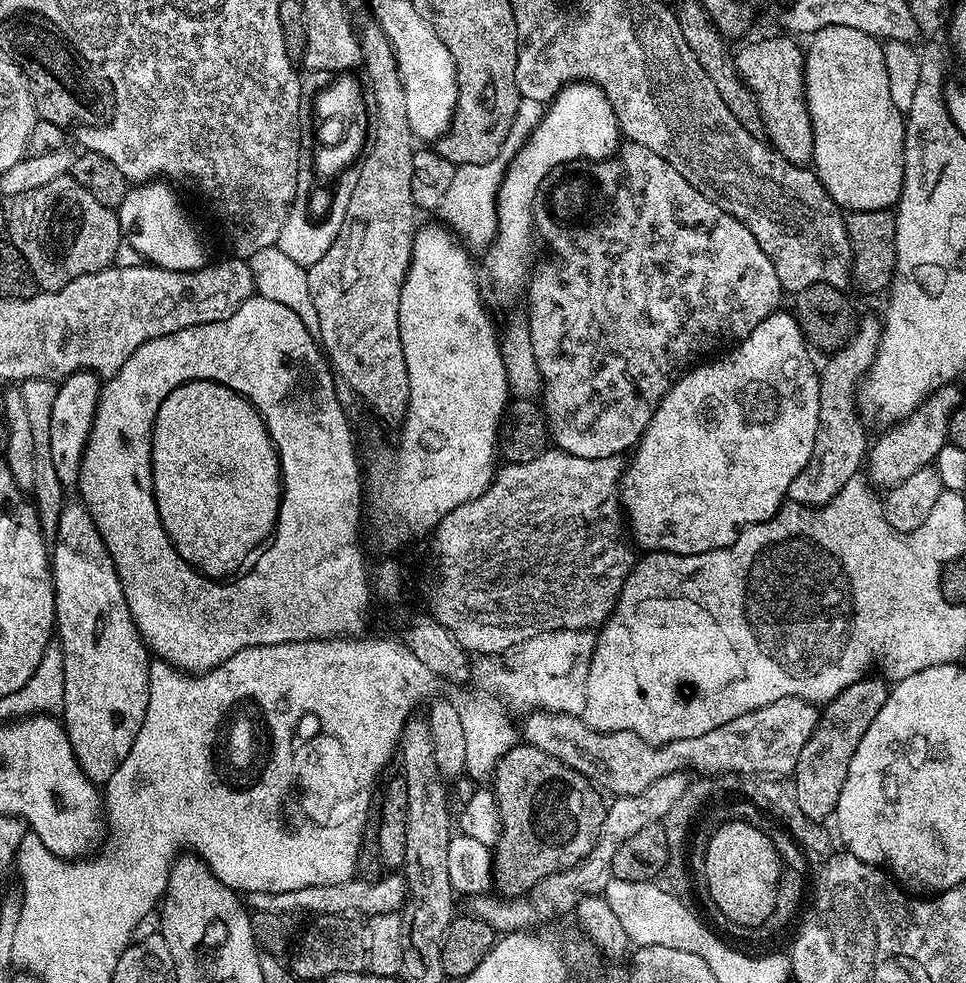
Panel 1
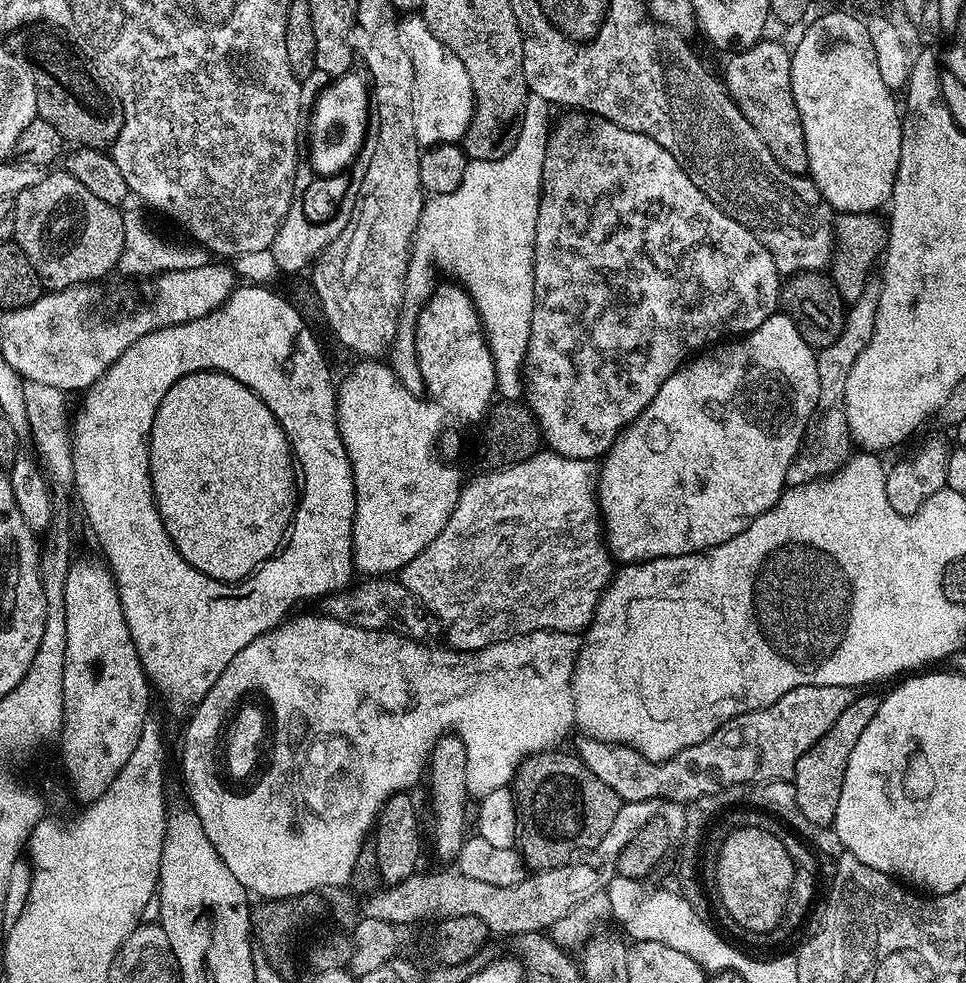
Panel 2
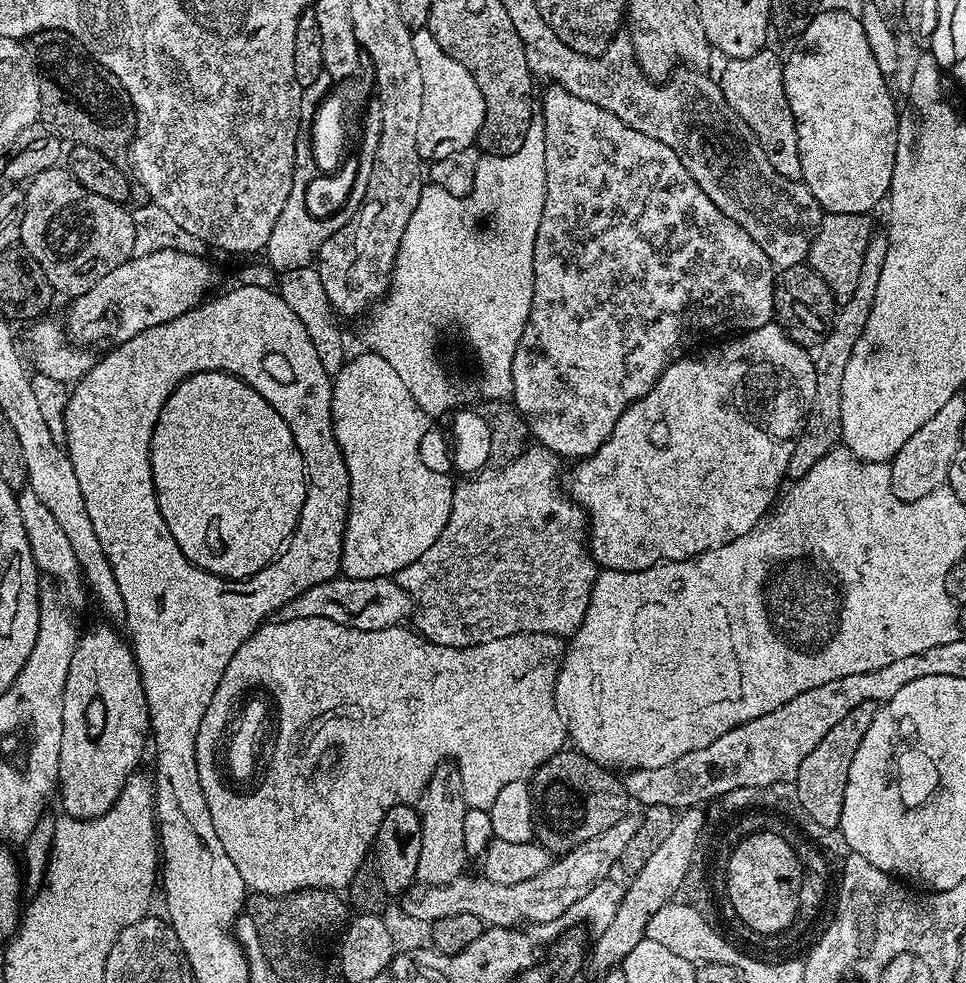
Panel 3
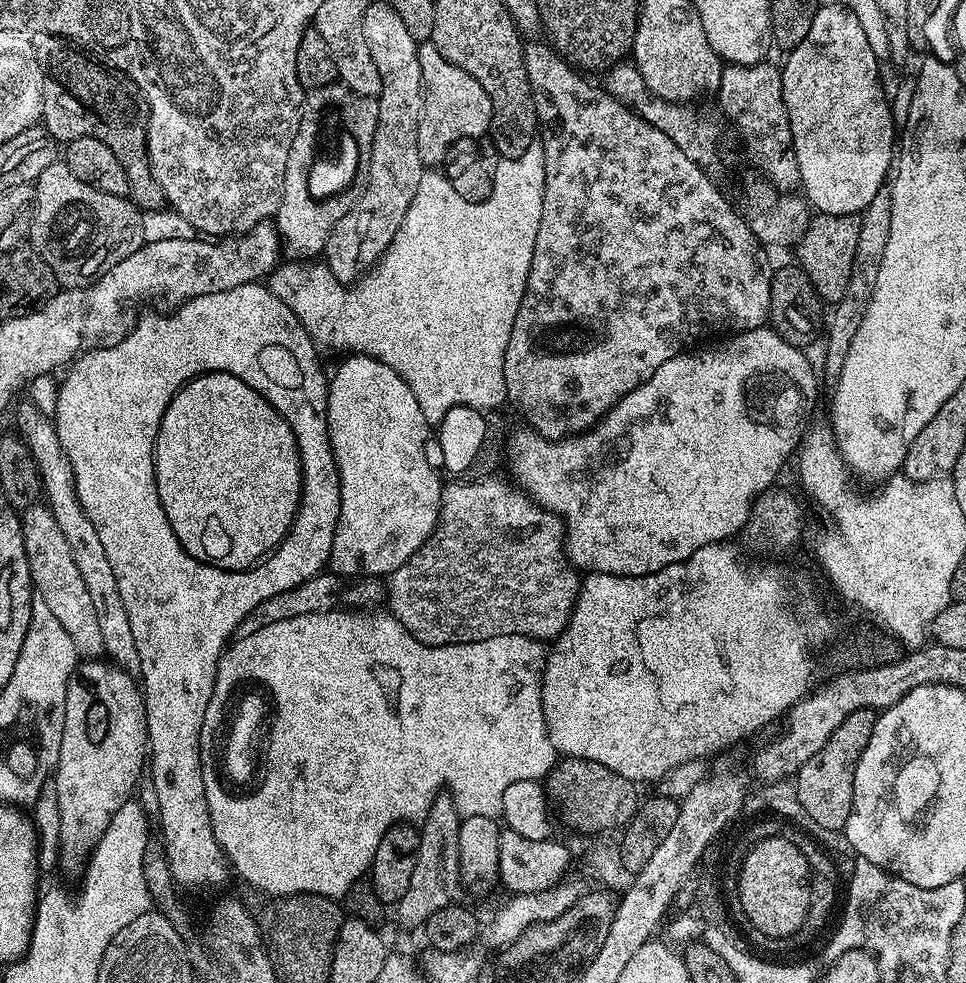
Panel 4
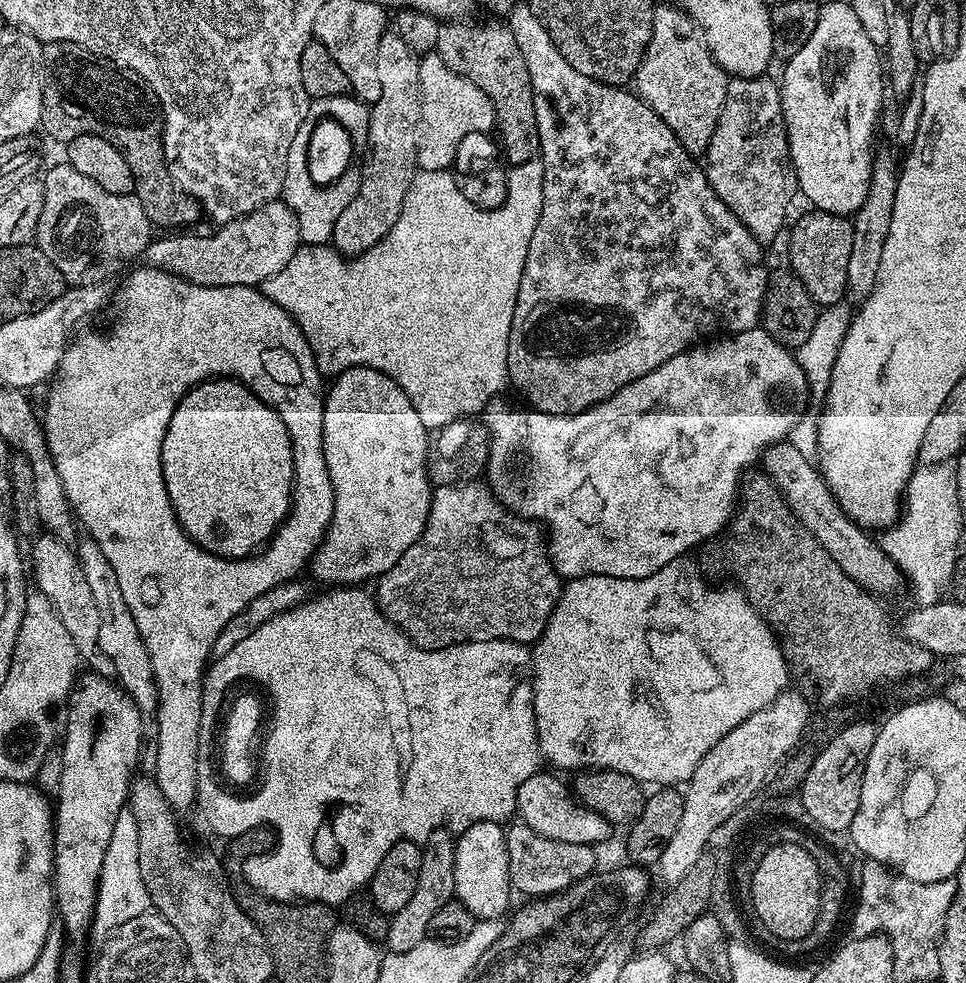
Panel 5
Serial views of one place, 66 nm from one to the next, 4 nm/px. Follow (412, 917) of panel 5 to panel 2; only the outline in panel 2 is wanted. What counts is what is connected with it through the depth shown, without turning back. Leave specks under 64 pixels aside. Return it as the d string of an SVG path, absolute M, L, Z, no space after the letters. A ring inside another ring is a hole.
M445 734L440 737L440 741L432 747L432 755L428 758L426 765L426 782L432 787L432 848L436 851L436 856L440 860L455 861L457 854L462 850L466 839L464 823L469 823L470 808L468 812L468 759L466 758L466 746L459 736L455 734Z

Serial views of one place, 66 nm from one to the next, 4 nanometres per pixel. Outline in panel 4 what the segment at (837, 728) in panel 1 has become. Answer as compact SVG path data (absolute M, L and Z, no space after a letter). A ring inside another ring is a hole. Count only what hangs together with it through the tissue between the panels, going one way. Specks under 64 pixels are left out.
M874 708L854 710L854 714L850 714L850 718L846 718L846 722L842 722L842 726L834 730L834 734L830 734L826 746L822 746L822 750L818 750L814 758L810 758L796 771L794 783L798 802L802 802L806 814L810 814L810 818L814 818L814 822L818 822L822 830L843 833L850 818L852 799L858 790L856 767L878 732L876 716L878 712Z

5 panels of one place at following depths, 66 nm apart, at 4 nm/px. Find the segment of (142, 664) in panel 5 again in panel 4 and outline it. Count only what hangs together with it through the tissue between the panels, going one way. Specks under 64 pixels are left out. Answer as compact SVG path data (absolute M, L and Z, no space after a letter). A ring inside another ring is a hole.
M24 402L17 410L16 416L24 423L23 435L40 475L43 499L48 509L53 512L54 519L58 522L67 545L70 546L71 557L82 574L83 583L95 607L99 629L102 630L104 656L111 663L117 664L123 672L139 673L138 646L134 646L134 633L130 630L130 618L126 614L126 605L122 603L118 582L114 578L114 566L110 566L109 560L106 559L106 549L98 539L98 530L94 530L94 522L90 522L90 518L86 518L86 510L82 510L82 502L74 486L74 470L62 450L62 442L58 442L55 423L42 415L30 402Z

